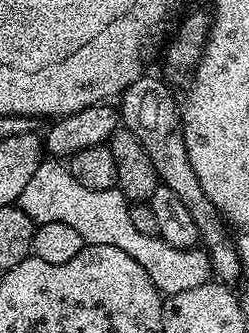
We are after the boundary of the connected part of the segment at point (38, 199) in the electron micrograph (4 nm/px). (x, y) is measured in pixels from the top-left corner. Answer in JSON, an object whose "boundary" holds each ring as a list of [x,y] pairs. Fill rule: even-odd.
{"boundary":[[[44,159],[37,171],[33,171],[33,179],[25,183],[25,191],[21,191],[17,204],[36,226],[65,223],[73,227],[86,244],[108,245],[125,251],[125,255],[137,259],[137,263],[145,267],[145,275],[153,279],[160,294],[189,291],[191,287],[205,284],[212,276],[210,259],[202,248],[178,249],[160,236],[141,235],[129,220],[131,205],[122,191],[117,187],[109,191],[89,191],[89,187],[81,187],[62,160]]]}

